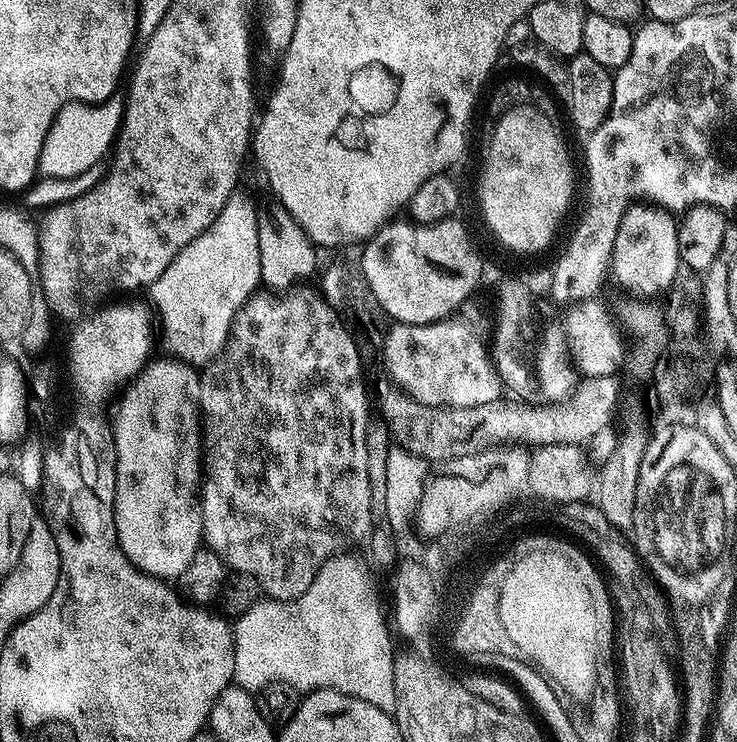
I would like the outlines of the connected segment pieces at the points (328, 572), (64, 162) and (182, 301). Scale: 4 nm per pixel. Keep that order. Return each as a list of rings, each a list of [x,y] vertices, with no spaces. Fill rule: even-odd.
[[[327,560],[318,570],[314,582],[306,586],[306,594],[302,594],[296,600],[262,598],[254,606],[250,606],[250,610],[235,617],[236,641],[232,675],[235,687],[245,688],[253,694],[270,682],[290,682],[290,686],[297,688],[301,694],[315,692],[318,688],[333,688],[347,696],[356,696],[362,702],[370,702],[370,706],[378,706],[378,710],[389,714],[395,713],[394,662],[397,653],[392,652],[392,640],[386,632],[383,613],[372,614],[372,606],[366,606],[366,594],[362,592],[362,586],[368,584],[342,584],[340,580],[326,580],[334,578],[334,568],[338,568],[338,562]]]
[[[120,98],[103,100],[101,104],[67,104],[54,118],[50,130],[46,134],[46,142],[42,142],[39,175],[48,180],[76,180],[84,176],[100,159],[113,151],[116,137],[120,135],[120,123],[124,121],[125,101]]]
[[[234,194],[218,218],[190,246],[182,246],[174,262],[152,283],[150,304],[158,317],[158,336],[164,339],[165,353],[186,365],[211,364],[228,345],[236,316],[260,287],[258,212]]]

